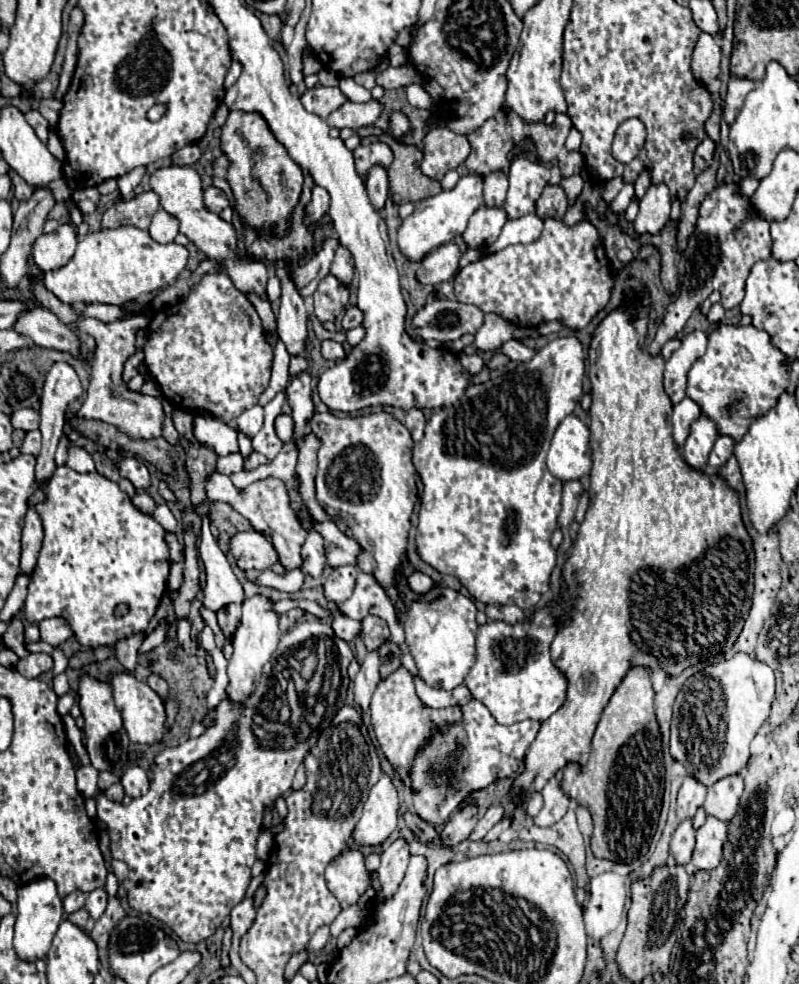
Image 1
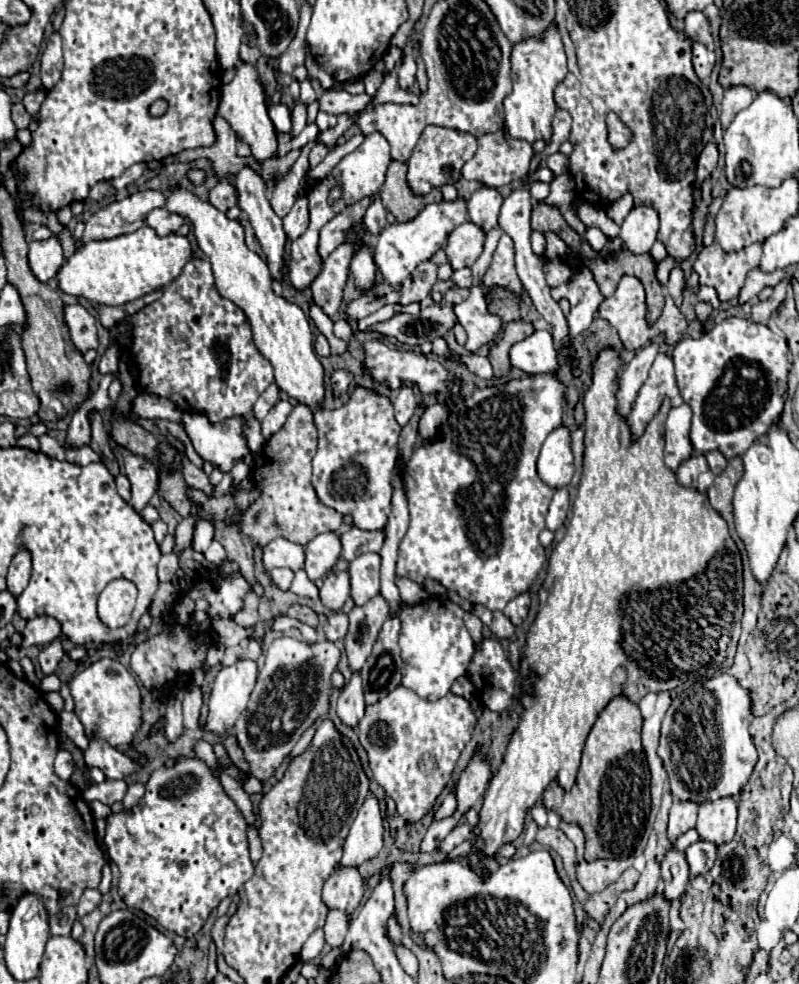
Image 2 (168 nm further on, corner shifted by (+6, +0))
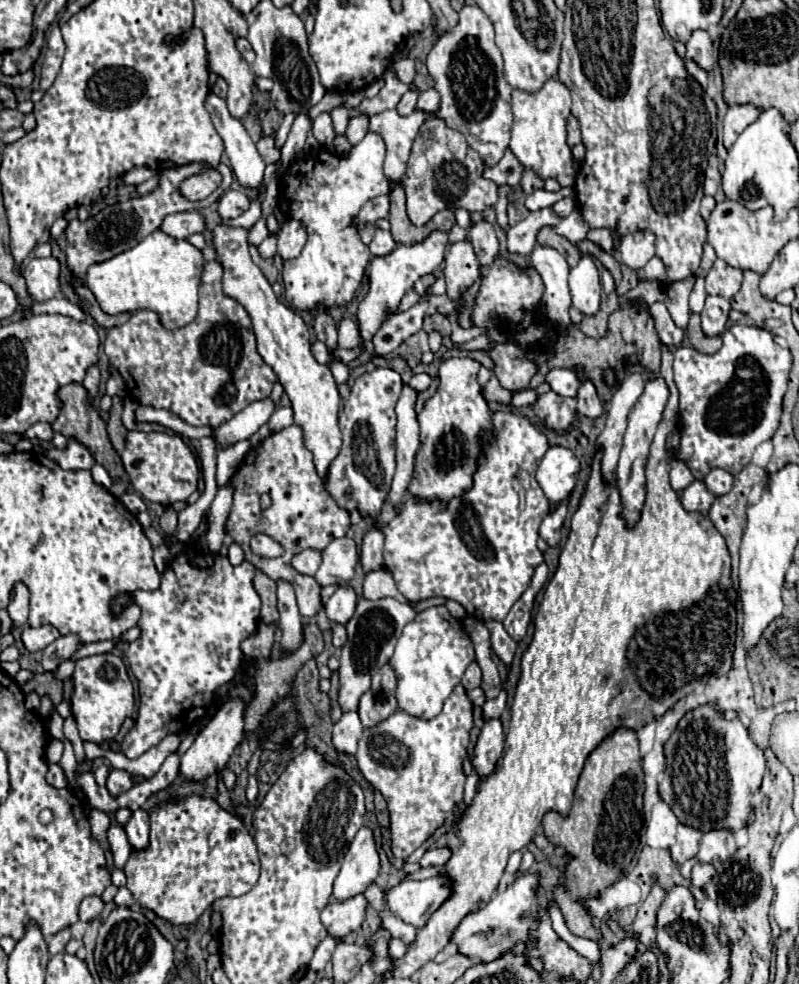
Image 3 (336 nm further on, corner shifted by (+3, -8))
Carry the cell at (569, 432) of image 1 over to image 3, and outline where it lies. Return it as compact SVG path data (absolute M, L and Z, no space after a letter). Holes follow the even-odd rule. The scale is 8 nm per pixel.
M551 446L543 456L543 462L537 468L537 482L549 502L559 504L569 498L577 484L579 460L577 456L563 446Z

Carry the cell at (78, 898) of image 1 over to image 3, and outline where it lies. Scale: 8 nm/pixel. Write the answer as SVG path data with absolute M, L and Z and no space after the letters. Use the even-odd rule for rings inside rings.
M63 930L63 932L57 932L55 936L51 936L51 938L47 938L47 946L49 946L49 954L53 956L53 954L59 954L59 952L63 952L65 950L65 944L69 942L69 930Z

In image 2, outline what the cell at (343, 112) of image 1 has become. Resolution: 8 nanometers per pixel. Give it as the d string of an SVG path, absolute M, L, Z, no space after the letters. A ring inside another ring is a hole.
M394 68L392 72L388 72L388 74L384 74L384 82L382 82L380 90L376 92L376 96L370 100L370 104L368 104L362 112L368 112L368 110L372 110L374 106L386 104L386 102L394 102L394 104L416 104L416 102L418 102L418 96L414 96L414 94L410 94L408 90L400 88L396 68Z

